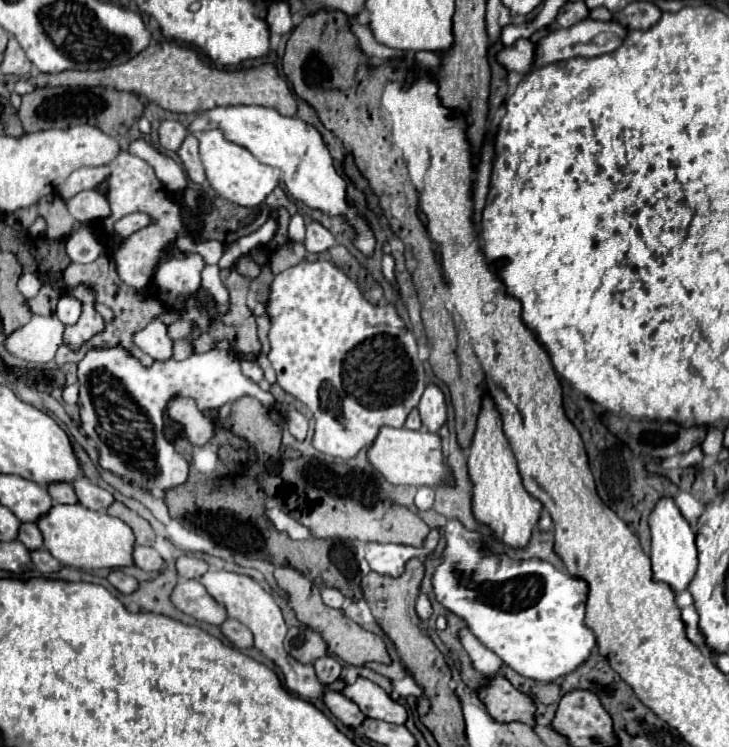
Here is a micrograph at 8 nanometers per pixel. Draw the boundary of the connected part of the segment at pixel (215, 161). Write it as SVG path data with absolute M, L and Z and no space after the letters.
M219 129L203 131L199 135L199 153L207 181L223 199L231 203L239 203L243 207L257 207L279 185L279 175L281 175L279 169L259 163L247 149L227 141Z

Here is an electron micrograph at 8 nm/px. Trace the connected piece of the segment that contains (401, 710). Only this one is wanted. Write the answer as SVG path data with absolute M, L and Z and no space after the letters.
M359 677L353 685L347 685L343 689L343 695L355 701L359 709L371 719L379 719L395 725L403 725L407 721L407 709L397 701L393 701L379 685L371 683L369 679Z

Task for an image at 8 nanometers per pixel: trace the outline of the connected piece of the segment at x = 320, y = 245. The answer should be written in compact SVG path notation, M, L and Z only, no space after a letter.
M313 221L307 225L307 235L305 235L305 249L311 253L321 253L327 251L335 245L335 237L329 229L325 229L321 223Z

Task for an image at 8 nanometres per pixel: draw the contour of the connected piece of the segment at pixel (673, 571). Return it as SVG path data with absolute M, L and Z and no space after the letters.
M661 497L657 501L655 509L649 515L649 531L651 531L649 557L653 561L655 581L663 581L663 583L671 585L673 591L685 591L689 581L693 579L695 567L697 567L695 533L671 497Z

